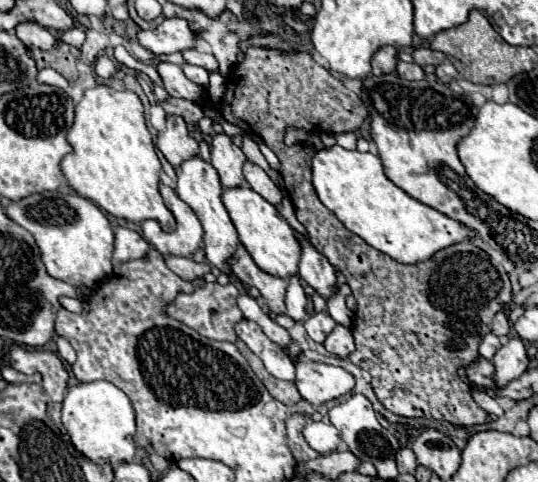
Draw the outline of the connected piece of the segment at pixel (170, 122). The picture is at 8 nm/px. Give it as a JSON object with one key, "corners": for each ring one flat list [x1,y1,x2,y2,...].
{"corners":[[182,116,166,118,166,130,158,132,156,146,176,170,184,160,198,154,198,142,188,134,188,128]]}

